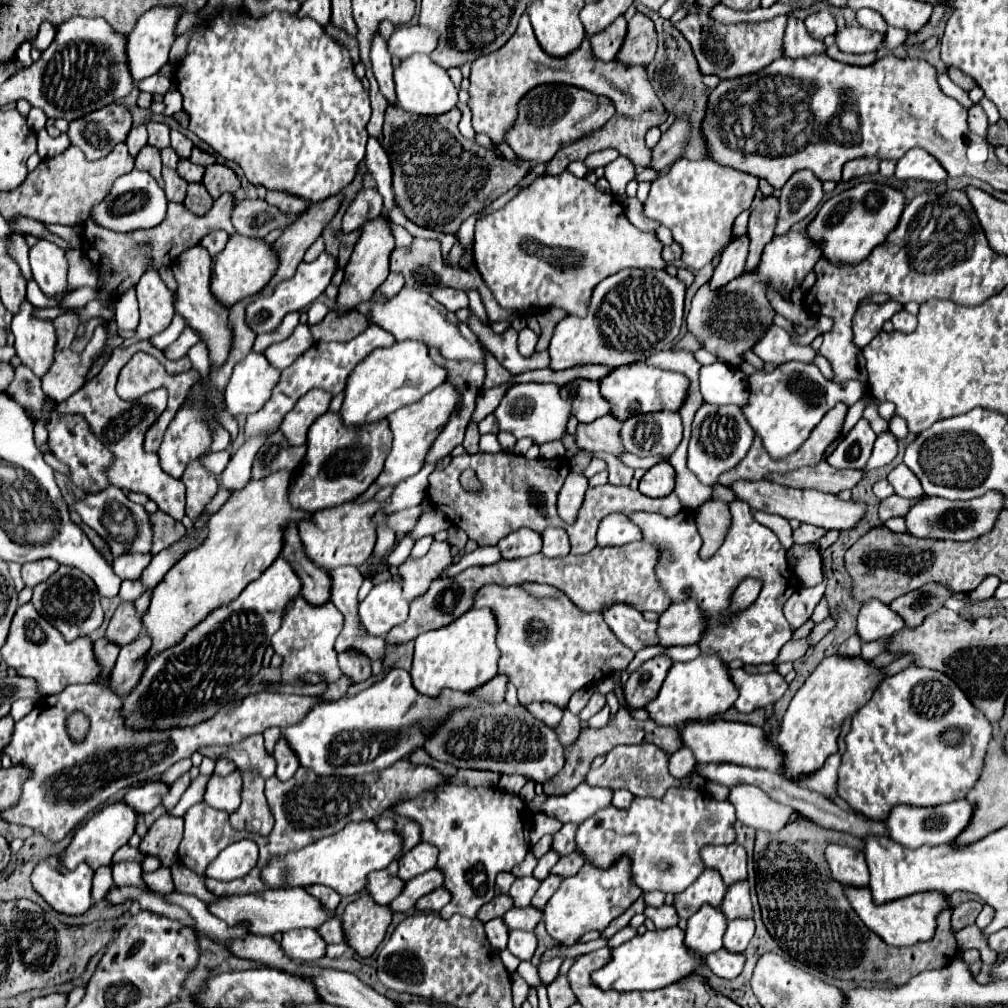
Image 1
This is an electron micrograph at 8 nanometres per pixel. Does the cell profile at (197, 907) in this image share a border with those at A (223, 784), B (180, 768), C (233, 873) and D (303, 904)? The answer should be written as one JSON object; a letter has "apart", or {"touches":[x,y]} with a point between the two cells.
{"A":"apart","B":"apart","C":"apart","D":{"touches":[227,922]}}

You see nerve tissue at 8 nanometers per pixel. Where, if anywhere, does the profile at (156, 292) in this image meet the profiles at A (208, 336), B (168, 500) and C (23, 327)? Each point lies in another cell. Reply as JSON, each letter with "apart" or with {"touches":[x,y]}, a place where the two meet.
{"A":{"touches":[173,304]},"B":{"touches":[135,342]},"C":"apart"}

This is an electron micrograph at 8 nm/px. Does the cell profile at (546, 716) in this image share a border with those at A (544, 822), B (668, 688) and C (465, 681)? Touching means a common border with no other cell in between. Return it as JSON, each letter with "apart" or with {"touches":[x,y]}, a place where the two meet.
{"A":"apart","B":"apart","C":"apart"}

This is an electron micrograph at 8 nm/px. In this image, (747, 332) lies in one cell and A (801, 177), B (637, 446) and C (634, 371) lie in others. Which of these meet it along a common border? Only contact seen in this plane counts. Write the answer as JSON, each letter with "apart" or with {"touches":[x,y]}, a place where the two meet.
{"A":{"touches":[782,234]},"B":"apart","C":"apart"}

